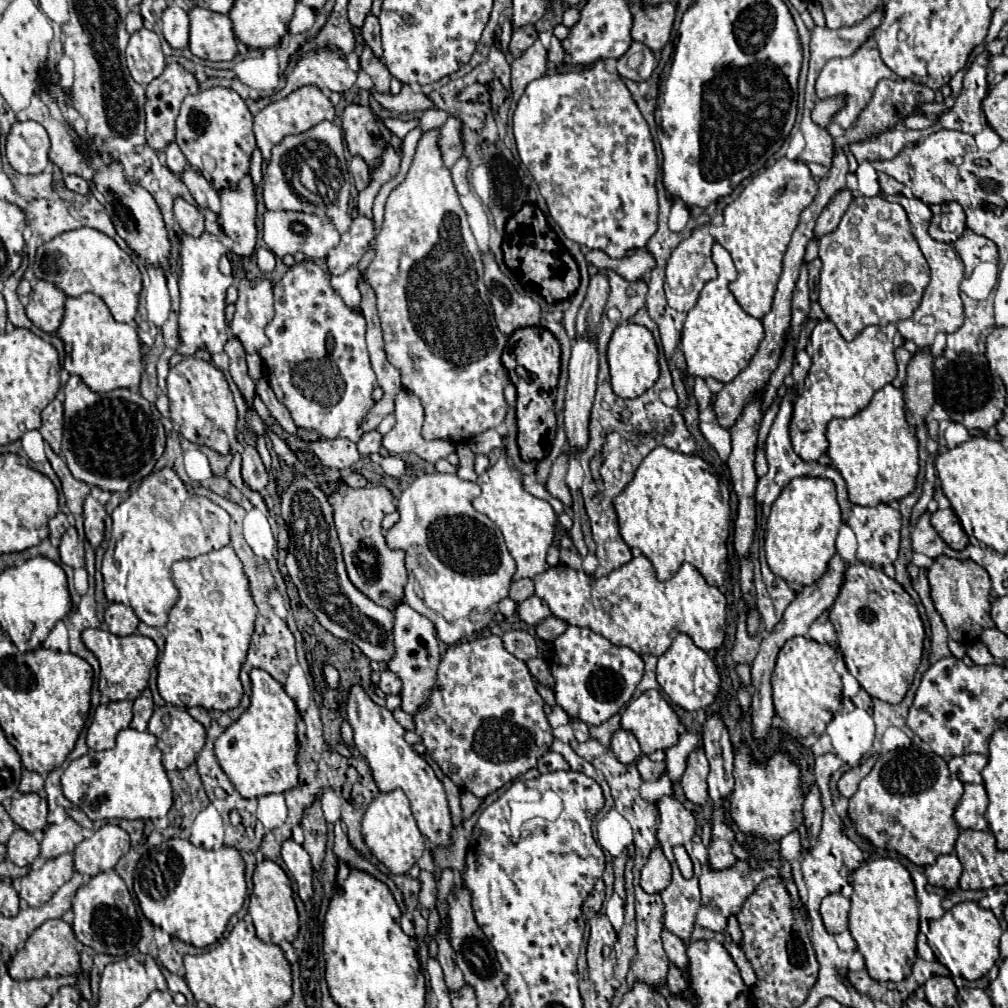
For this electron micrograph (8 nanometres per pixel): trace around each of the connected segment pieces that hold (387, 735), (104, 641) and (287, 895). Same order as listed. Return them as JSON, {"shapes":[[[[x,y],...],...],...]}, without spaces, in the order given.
{"shapes":[[[[360,685],[350,689],[348,697],[348,721],[354,729],[354,743],[358,751],[370,765],[372,777],[382,793],[390,793],[394,789],[402,789],[412,805],[412,815],[418,823],[420,833],[432,845],[450,845],[452,843],[452,815],[448,807],[448,799],[442,783],[436,779],[432,767],[404,741],[404,729],[396,723],[392,711],[386,707],[378,707]]],[[[84,629],[82,641],[86,649],[90,649],[100,663],[100,691],[104,697],[108,697],[110,701],[124,701],[124,699],[134,701],[146,689],[150,669],[154,667],[158,657],[156,643],[150,637],[144,635],[118,637],[102,629]]],[[[264,859],[256,865],[254,871],[254,889],[250,895],[250,907],[248,913],[254,921],[256,935],[264,943],[280,943],[280,941],[294,941],[298,935],[298,913],[294,905],[294,893],[292,883],[288,875],[282,871],[282,867],[270,859]]]]}

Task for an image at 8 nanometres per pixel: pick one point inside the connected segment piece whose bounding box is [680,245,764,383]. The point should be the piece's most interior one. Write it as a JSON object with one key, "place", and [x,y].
{"place":[719,338]}

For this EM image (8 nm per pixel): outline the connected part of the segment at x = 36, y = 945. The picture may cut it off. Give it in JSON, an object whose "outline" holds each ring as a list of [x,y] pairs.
{"outline":[[[62,919],[46,921],[42,923],[24,943],[22,949],[14,955],[14,959],[8,965],[8,973],[12,979],[40,979],[40,977],[56,977],[56,975],[72,975],[80,971],[80,957],[74,949],[76,937],[72,933],[72,927],[64,923]]]}

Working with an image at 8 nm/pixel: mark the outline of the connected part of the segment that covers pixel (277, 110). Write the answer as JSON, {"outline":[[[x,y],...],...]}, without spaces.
{"outline":[[[304,87],[298,89],[296,93],[290,93],[286,99],[270,103],[268,107],[264,107],[256,117],[254,117],[254,133],[256,133],[256,141],[258,141],[258,149],[262,151],[262,159],[264,163],[270,163],[270,149],[274,145],[278,145],[286,135],[300,135],[306,133],[308,129],[312,129],[314,125],[322,123],[322,121],[332,121],[334,119],[334,107],[328,101],[328,97],[316,89],[316,87]]]}

